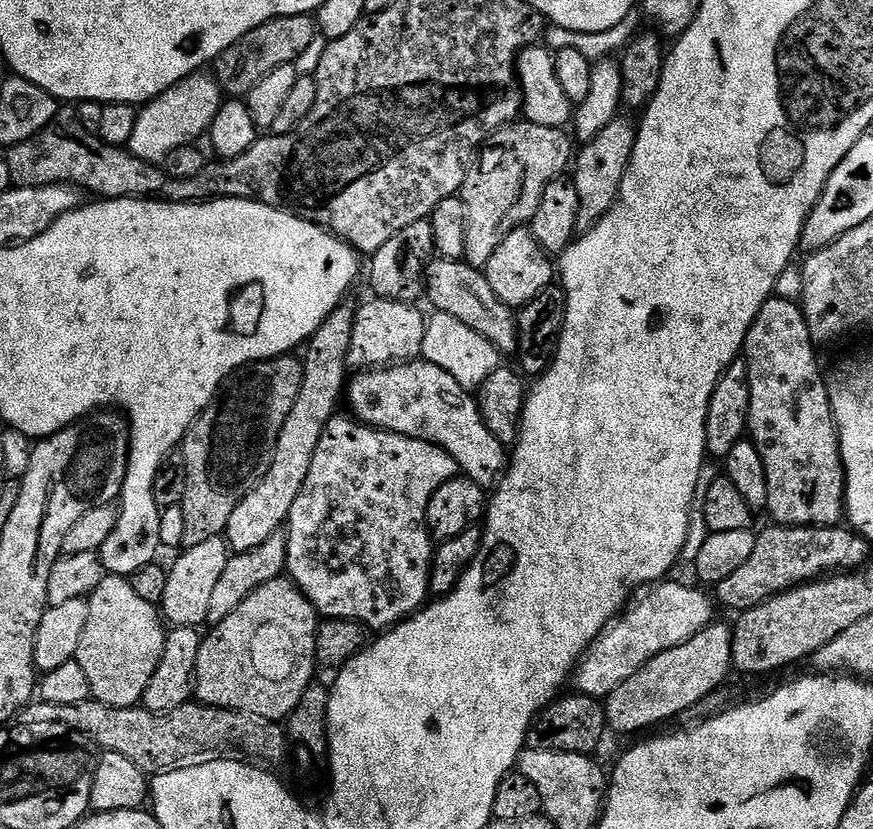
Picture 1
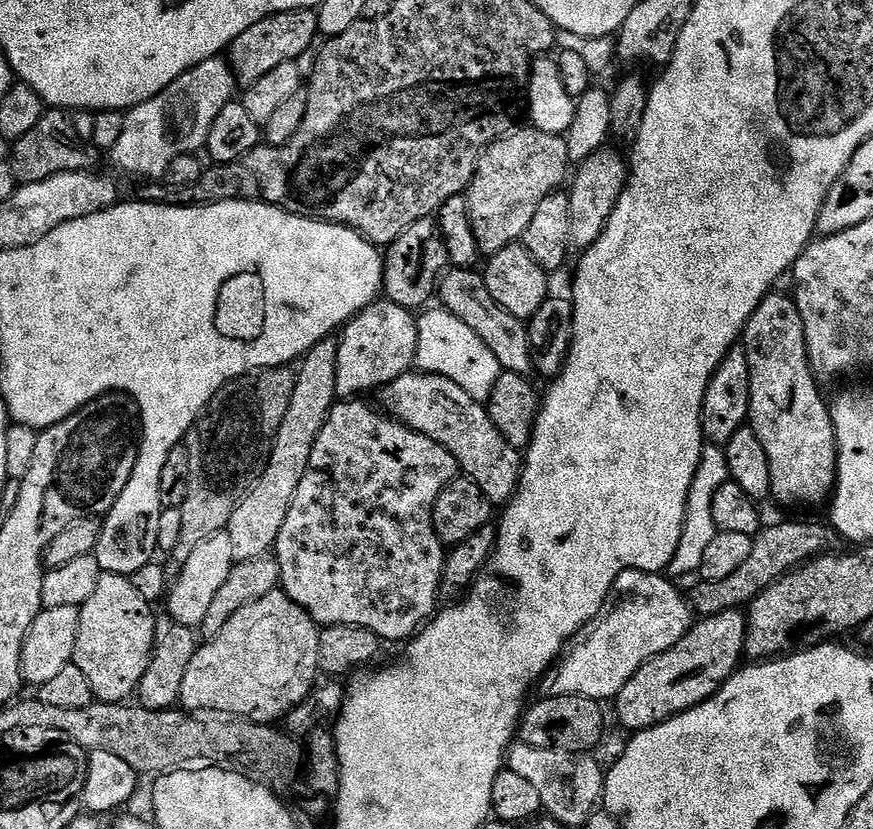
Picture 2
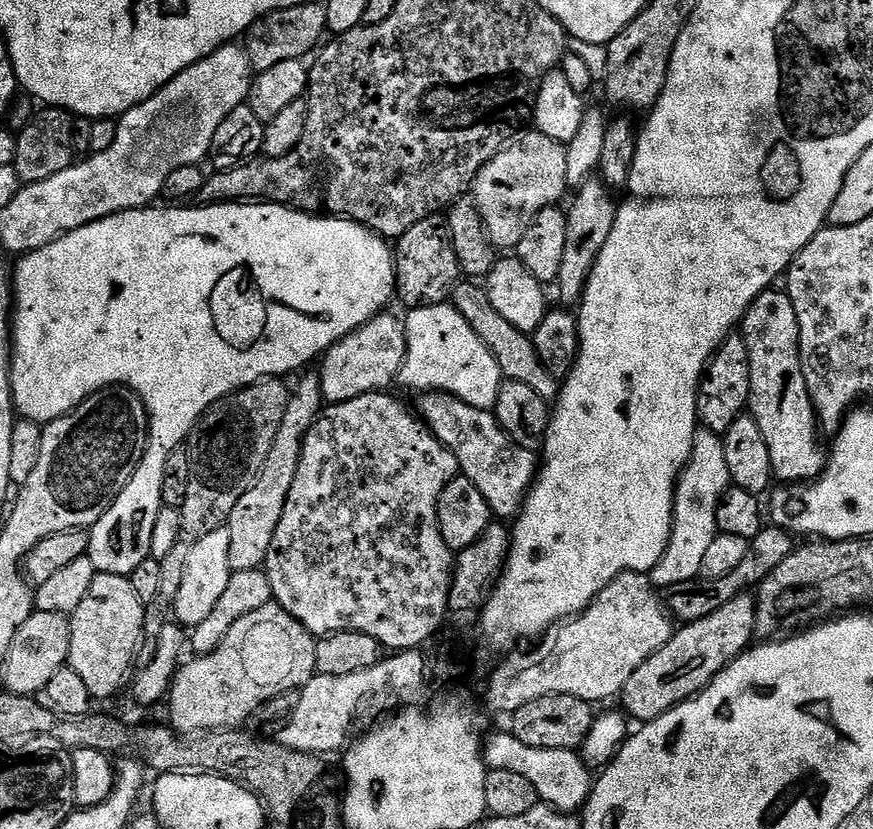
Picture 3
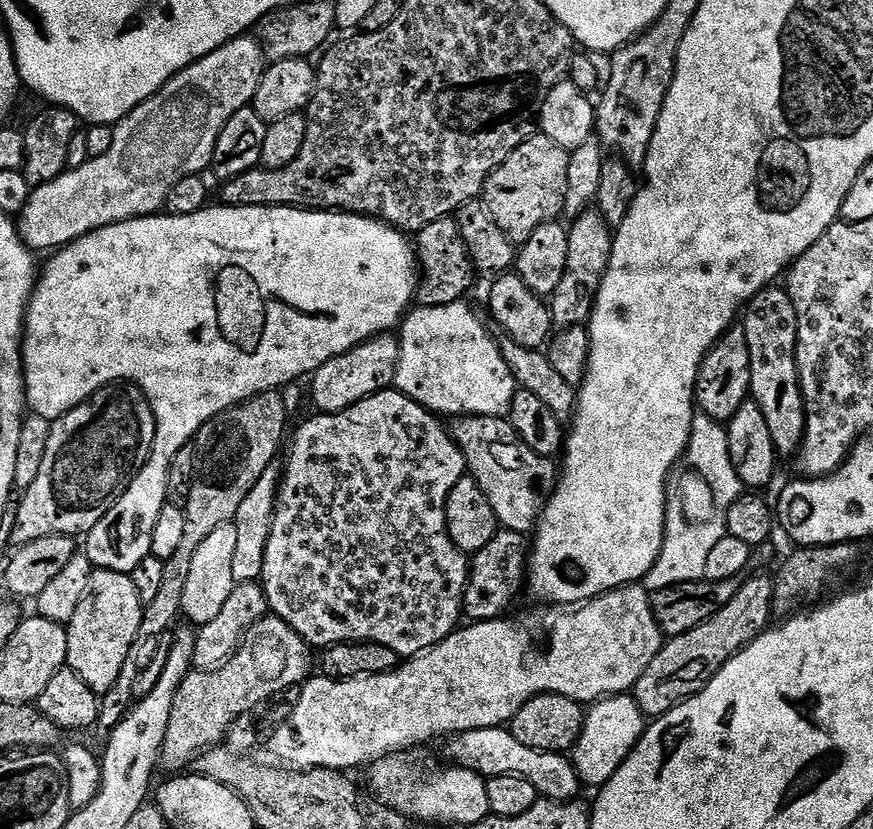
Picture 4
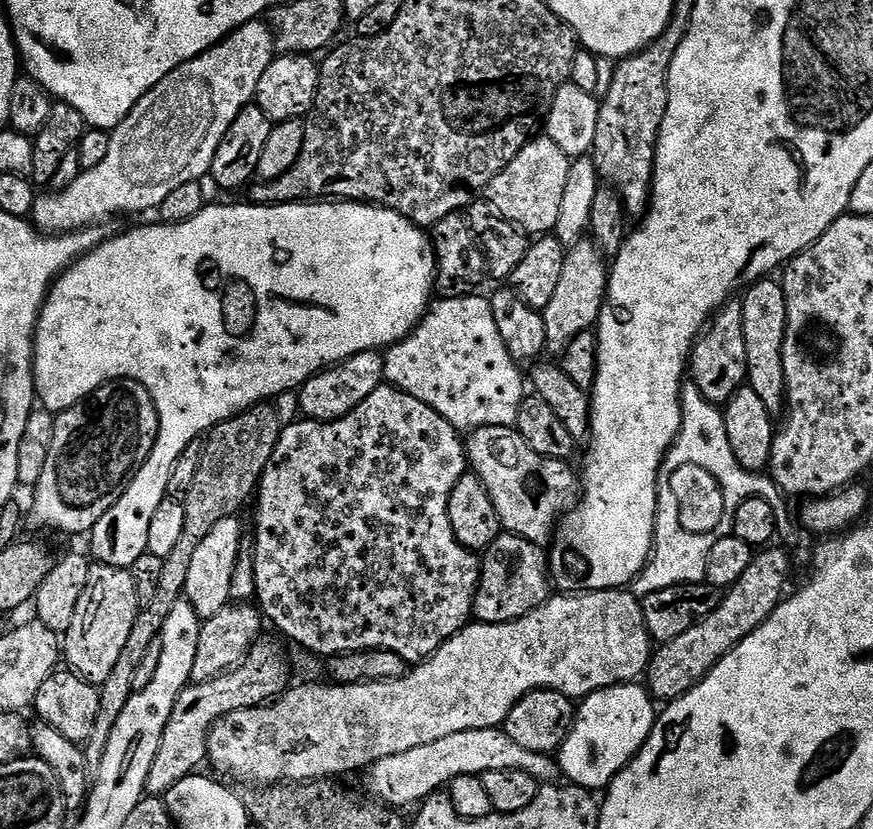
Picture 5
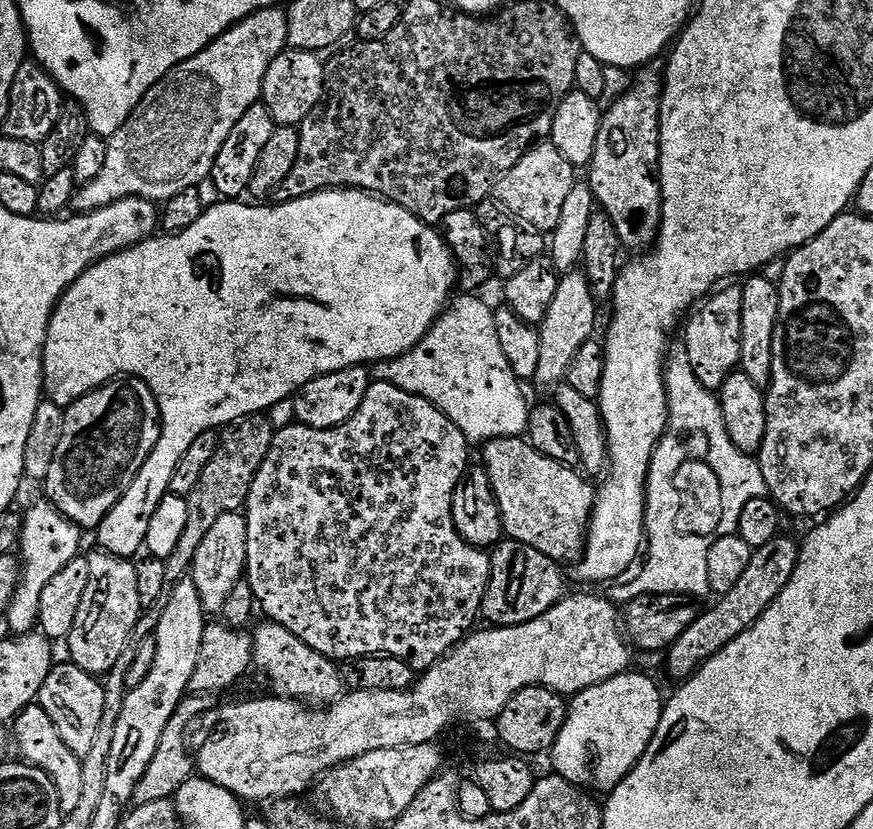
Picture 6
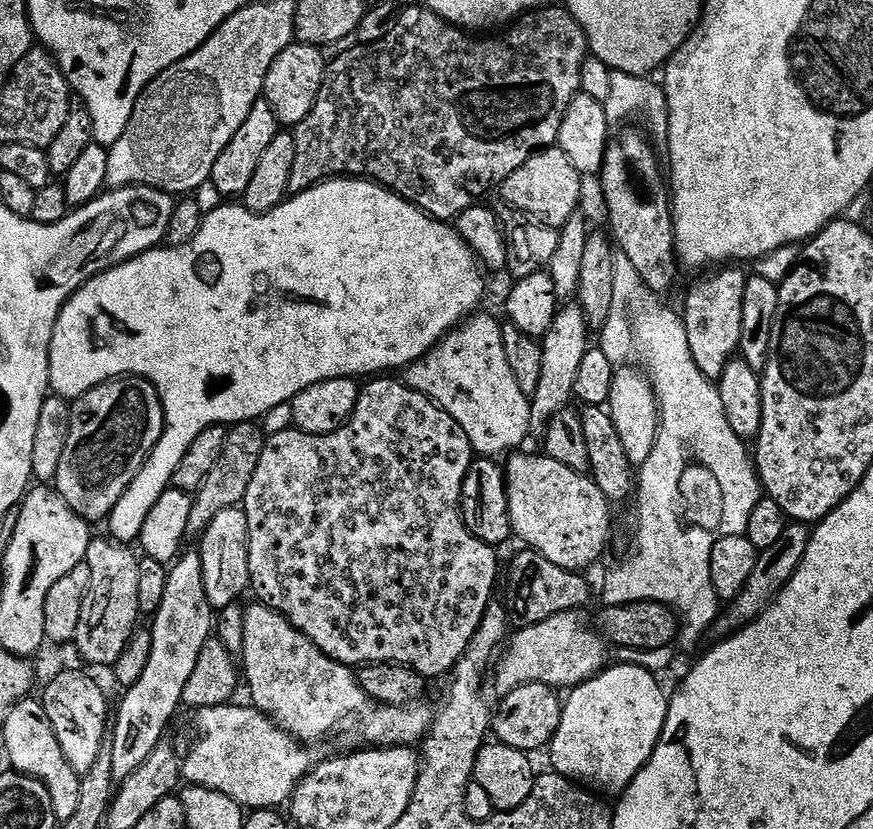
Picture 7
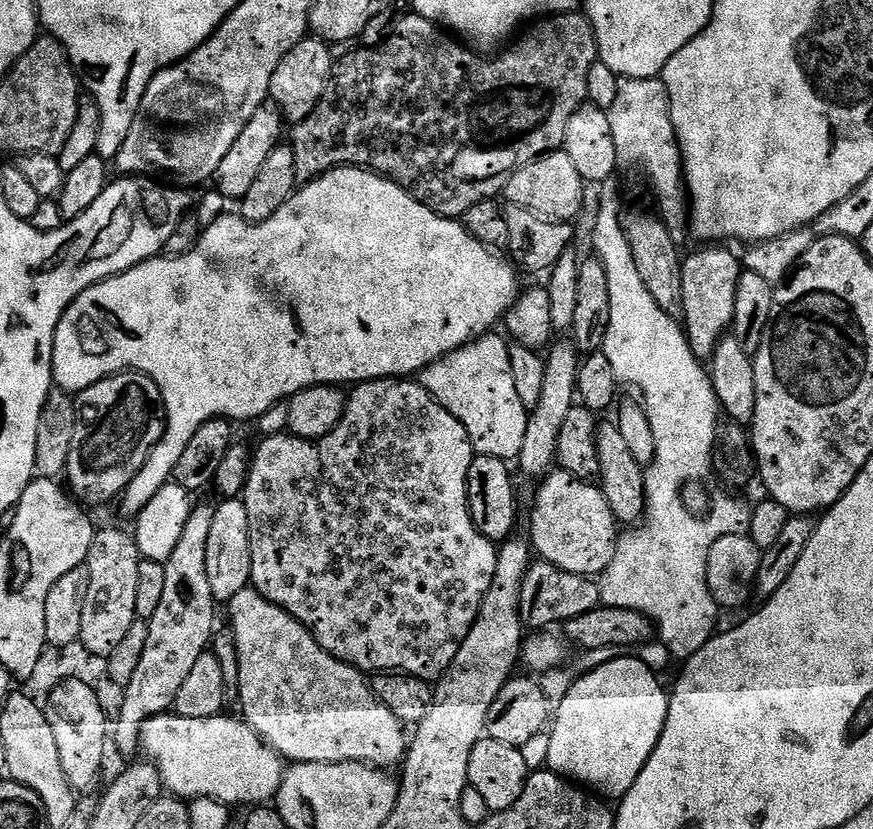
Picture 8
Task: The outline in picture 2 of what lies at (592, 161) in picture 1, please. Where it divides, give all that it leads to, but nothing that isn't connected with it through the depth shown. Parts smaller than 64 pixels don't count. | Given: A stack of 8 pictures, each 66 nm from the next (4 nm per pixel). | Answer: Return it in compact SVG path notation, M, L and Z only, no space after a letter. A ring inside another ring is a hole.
M612 146L599 148L597 152L590 154L590 158L581 162L571 177L572 188L570 187L568 197L570 198L570 249L573 253L582 254L590 246L594 246L594 242L598 242L598 238L604 233L605 226L610 222L610 214L614 214L614 206L618 206L620 196L624 193L628 183L629 165L625 157L623 160L615 150L617 151Z

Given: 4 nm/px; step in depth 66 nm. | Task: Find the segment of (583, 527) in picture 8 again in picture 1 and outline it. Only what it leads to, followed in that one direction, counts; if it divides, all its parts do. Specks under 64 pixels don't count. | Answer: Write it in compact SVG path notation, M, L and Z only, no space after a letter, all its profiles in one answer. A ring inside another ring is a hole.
M417 358L391 366L376 366L354 376L346 388L346 404L352 407L351 415L359 423L367 424L370 428L402 434L406 438L425 440L446 450L450 458L454 458L457 469L482 486L495 485L503 476L506 467L505 445L500 444L498 438L490 434L490 430L486 430L486 422L482 422L480 406L473 393L454 382L454 378L450 378L450 374L442 370L442 366L434 366L428 360Z

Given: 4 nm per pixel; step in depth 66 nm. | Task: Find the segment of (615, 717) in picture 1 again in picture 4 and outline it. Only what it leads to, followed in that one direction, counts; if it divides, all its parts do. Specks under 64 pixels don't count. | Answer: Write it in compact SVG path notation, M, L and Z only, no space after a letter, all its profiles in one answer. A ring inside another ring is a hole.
M751 576L741 583L738 594L734 594L734 598L730 598L730 602L726 602L718 614L706 618L702 626L694 626L694 630L686 630L686 634L671 637L660 649L654 662L646 666L634 689L636 701L645 717L667 716L683 700L695 698L736 655L743 652L745 646L765 635L773 619L773 577Z

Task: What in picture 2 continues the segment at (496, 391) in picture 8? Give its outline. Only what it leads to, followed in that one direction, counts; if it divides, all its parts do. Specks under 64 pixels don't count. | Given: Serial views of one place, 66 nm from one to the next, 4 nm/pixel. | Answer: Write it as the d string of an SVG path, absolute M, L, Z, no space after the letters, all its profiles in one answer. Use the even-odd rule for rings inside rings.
M432 306L419 313L416 329L418 330L418 348L416 350L415 367L421 372L429 372L442 378L450 378L457 386L462 386L470 398L486 402L494 390L501 374L498 358L490 354L486 342L462 322L462 318L454 318L442 306Z

